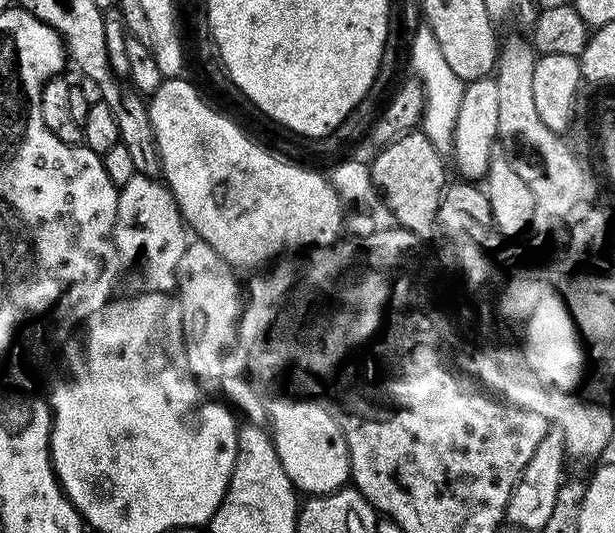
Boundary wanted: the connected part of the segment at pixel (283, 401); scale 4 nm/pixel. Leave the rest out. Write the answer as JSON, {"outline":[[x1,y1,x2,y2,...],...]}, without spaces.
{"outline":[[276,397,269,406,269,433,275,440,277,456,281,456,281,464,296,491,307,496,314,496,331,494,334,490,344,489,351,477,351,461,347,451,347,441,337,420,333,420,333,416,329,416,329,412,320,402,314,401,310,397,278,398]]}

